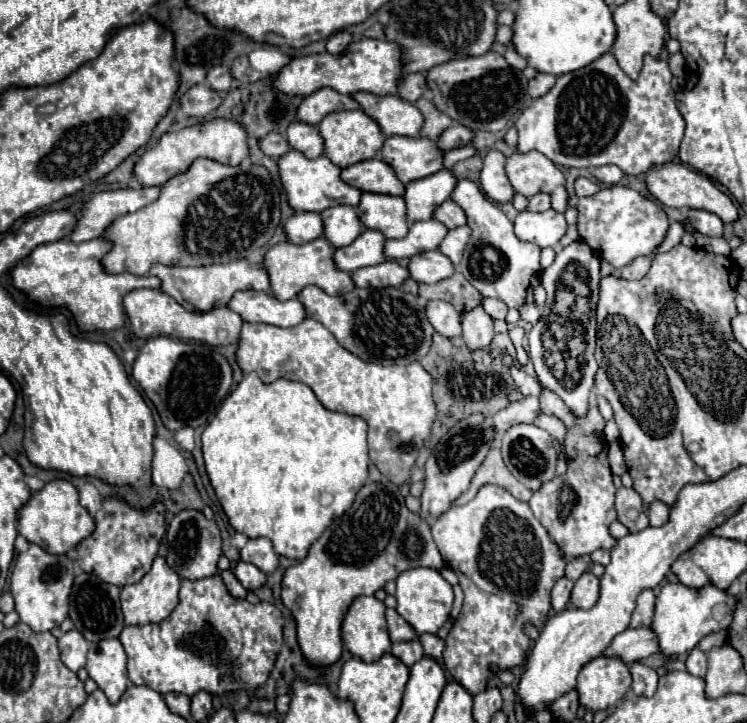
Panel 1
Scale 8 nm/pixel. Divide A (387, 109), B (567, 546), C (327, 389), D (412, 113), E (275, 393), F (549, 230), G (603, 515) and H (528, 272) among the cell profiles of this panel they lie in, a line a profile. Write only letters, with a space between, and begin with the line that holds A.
A D
B G
C
E
F
H

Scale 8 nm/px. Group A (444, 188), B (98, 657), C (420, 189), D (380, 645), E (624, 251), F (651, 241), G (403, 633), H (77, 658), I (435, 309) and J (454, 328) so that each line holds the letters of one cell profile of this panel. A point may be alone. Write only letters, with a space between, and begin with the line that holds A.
A C
B
D
E F
G
H
I J

